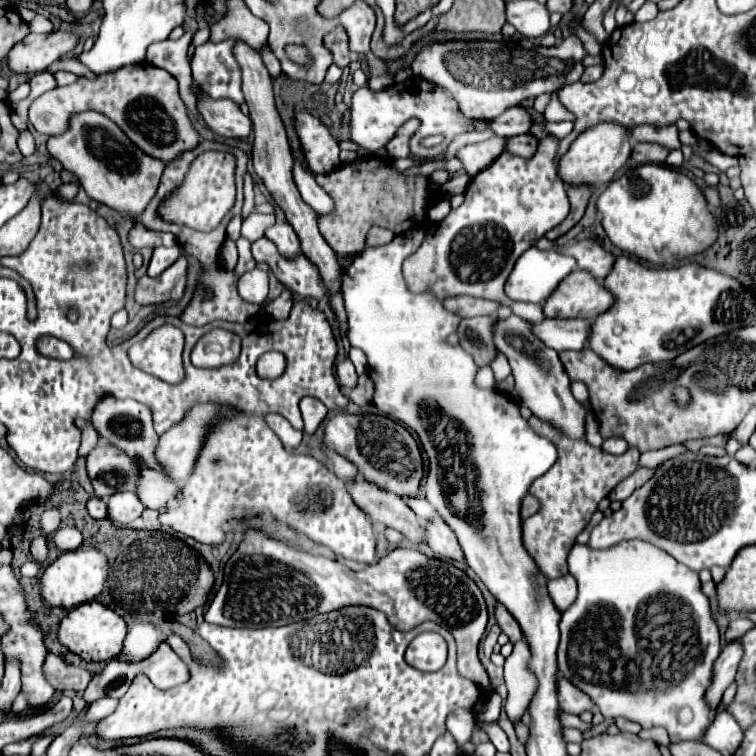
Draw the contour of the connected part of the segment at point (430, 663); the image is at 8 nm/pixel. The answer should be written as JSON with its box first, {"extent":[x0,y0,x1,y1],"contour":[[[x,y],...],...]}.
{"extent":[406,631,446,671],"contour":[[[426,631],[414,637],[406,649],[406,661],[420,671],[438,671],[446,663],[446,641],[442,635]]]}

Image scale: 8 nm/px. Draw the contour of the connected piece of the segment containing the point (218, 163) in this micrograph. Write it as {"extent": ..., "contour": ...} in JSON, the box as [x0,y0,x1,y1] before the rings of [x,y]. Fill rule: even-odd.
{"extent":[158,151,234,231],"contour":[[[206,151],[198,159],[194,159],[184,185],[176,189],[172,197],[167,197],[158,209],[158,215],[169,223],[184,223],[198,231],[210,231],[214,229],[222,217],[232,209],[234,205],[234,157],[228,153],[218,151]]]}

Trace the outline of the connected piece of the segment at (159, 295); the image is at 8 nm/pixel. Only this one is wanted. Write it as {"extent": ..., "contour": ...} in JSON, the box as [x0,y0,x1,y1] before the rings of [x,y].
{"extent":[134,257,188,305],"contour":[[[182,257],[156,279],[150,279],[148,275],[140,277],[134,289],[134,299],[142,301],[140,305],[158,305],[170,299],[180,301],[186,291],[186,275],[188,275],[188,261],[186,257]]]}

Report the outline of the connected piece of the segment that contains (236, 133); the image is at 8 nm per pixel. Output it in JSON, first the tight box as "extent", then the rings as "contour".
{"extent":[194,87,252,139],"contour":[[[196,87],[194,93],[198,95],[198,111],[202,113],[202,119],[214,133],[222,137],[240,137],[240,139],[252,133],[250,117],[244,115],[234,101],[210,99],[206,95],[200,95]]]}

